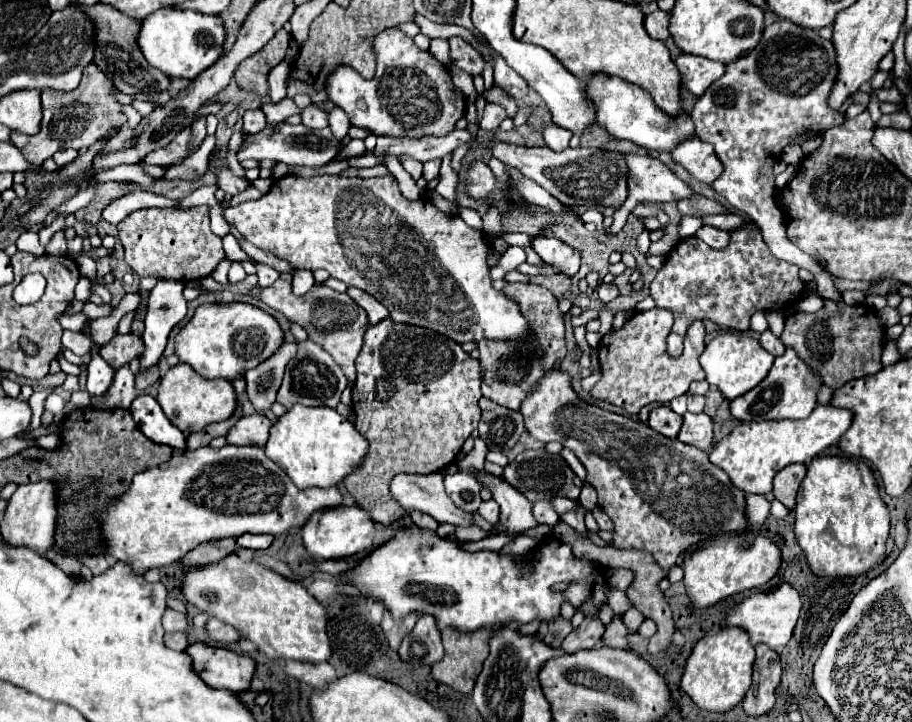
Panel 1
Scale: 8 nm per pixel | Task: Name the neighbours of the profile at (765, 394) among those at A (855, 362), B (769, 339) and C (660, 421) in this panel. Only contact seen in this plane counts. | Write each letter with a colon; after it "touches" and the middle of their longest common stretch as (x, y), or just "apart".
A: touches (805, 363)
B: touches (783, 354)
C: apart

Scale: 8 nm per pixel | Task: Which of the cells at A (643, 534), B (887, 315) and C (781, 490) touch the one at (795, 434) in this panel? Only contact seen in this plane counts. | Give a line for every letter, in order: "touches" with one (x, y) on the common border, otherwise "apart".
A: touches (725, 473)
B: apart
C: touches (781, 469)

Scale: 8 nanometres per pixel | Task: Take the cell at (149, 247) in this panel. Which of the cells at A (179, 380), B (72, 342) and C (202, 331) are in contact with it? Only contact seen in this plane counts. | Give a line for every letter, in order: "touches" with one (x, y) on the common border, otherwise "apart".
A: apart
B: apart
C: apart

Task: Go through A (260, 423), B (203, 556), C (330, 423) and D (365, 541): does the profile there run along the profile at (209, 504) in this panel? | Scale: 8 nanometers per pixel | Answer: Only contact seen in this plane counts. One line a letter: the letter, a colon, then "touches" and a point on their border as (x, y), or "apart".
A: touches (245, 445)
B: touches (204, 543)
C: touches (290, 477)
D: touches (318, 511)

